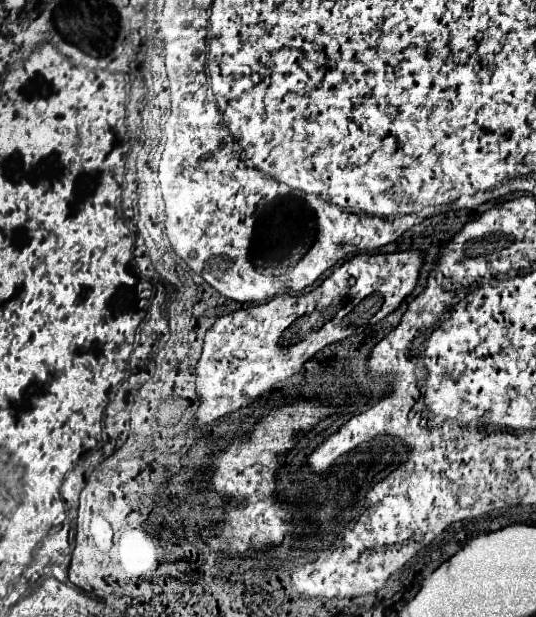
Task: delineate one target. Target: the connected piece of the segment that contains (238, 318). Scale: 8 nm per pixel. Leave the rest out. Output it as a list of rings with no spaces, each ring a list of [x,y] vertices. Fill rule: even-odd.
[[[419,251],[389,255],[363,253],[339,265],[329,277],[323,279],[319,287],[309,293],[299,297],[285,293],[267,303],[243,307],[219,317],[205,335],[203,353],[197,363],[195,387],[199,405],[191,427],[203,429],[223,415],[251,405],[263,393],[271,391],[273,385],[297,373],[317,351],[329,343],[353,335],[353,327],[347,327],[343,317],[371,293],[383,293],[383,307],[373,317],[373,323],[381,321],[415,289],[419,267]]]

